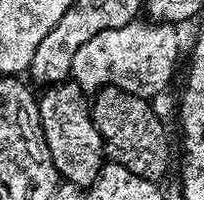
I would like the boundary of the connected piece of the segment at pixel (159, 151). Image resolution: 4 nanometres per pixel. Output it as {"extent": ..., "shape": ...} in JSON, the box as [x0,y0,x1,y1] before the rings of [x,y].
{"extent":[92,89,170,182],"shape":[[[100,89],[92,97],[92,116],[96,131],[100,131],[102,152],[107,162],[128,167],[140,179],[161,182],[170,165],[170,141],[166,138],[166,125],[158,118],[151,102],[119,89]]]}

